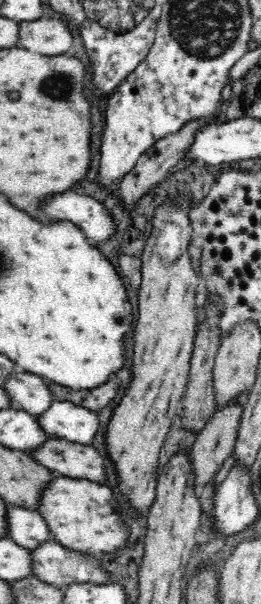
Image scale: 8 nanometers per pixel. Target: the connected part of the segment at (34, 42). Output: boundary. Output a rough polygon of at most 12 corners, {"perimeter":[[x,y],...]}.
{"perimeter":[[60,19],[20,22],[20,42],[44,56],[68,52],[74,35]]}

